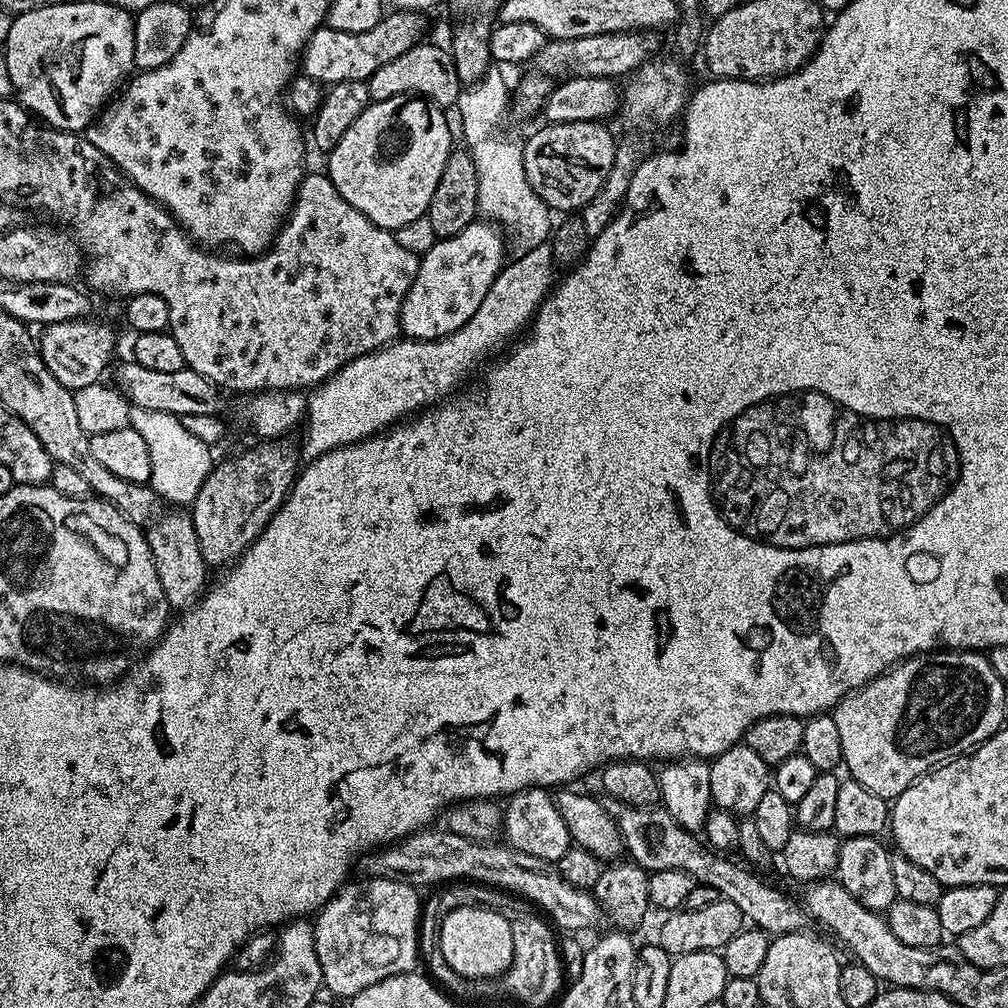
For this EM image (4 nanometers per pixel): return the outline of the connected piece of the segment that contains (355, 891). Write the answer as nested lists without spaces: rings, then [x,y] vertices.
[[[373,876],[344,887],[314,916],[314,950],[322,966],[323,987],[336,996],[351,998],[391,976],[411,972],[421,955],[418,933],[422,897],[406,882]]]

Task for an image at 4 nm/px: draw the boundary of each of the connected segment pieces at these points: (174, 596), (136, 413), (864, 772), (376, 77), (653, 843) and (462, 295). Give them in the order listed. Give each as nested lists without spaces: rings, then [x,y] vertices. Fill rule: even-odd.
[[[176,510],[166,515],[156,526],[156,530],[147,531],[148,548],[154,558],[155,570],[162,585],[163,596],[169,607],[174,610],[186,610],[196,603],[208,584],[207,565],[198,547],[197,534],[191,517]]]
[[[132,408],[130,427],[142,434],[146,441],[146,450],[150,450],[150,478],[148,484],[156,491],[161,501],[168,500],[172,506],[190,506],[194,498],[198,498],[198,490],[202,490],[202,482],[212,473],[214,459],[213,449],[202,438],[194,438],[190,430],[186,430],[183,419],[165,412]]]
[[[976,650],[922,652],[919,656],[910,656],[907,660],[900,661],[899,664],[895,664],[893,668],[889,668],[880,676],[874,677],[868,684],[863,684],[855,692],[848,693],[831,713],[834,722],[838,722],[838,735],[842,741],[842,758],[844,759],[843,767],[848,768],[847,775],[862,786],[866,786],[866,790],[870,790],[870,794],[878,794],[878,798],[889,802],[896,800],[902,794],[902,790],[909,788],[919,776],[955,757],[971,752],[983,740],[989,740],[995,732],[1000,731],[1006,720],[1002,714],[1002,702],[1006,699],[1004,688],[1006,688],[1005,681],[1000,680],[998,674],[994,674],[987,655]]]
[[[421,42],[415,44],[406,54],[398,54],[392,62],[386,62],[380,70],[374,70],[374,74],[368,81],[369,101],[385,100],[395,96],[422,96],[433,104],[441,106],[455,105],[462,91],[462,85],[458,78],[458,70],[454,70],[454,58],[447,47],[439,48],[436,44]]]
[[[629,804],[619,805],[615,809],[614,819],[618,830],[620,831],[620,841],[623,851],[628,852],[627,859],[640,868],[644,868],[649,874],[658,870],[682,870],[695,878],[697,885],[705,888],[718,890],[721,898],[734,902],[738,910],[742,910],[745,921],[751,922],[755,927],[771,934],[773,937],[781,936],[787,932],[799,932],[805,927],[806,912],[799,899],[791,900],[784,892],[779,892],[772,884],[767,884],[767,879],[761,878],[756,872],[749,870],[743,863],[735,864],[732,860],[727,860],[727,855],[708,847],[703,839],[697,838],[693,833],[688,832],[670,814],[663,806],[651,804],[650,806],[630,806]]]
[[[473,222],[466,226],[466,230],[462,230],[462,234],[454,234],[445,240],[437,239],[435,243],[428,253],[420,256],[420,265],[414,274],[414,282],[402,302],[400,311],[401,333],[414,340],[442,338],[458,330],[458,326],[466,326],[466,322],[470,322],[470,317],[474,315],[474,310],[478,310],[482,298],[486,298],[486,290],[490,290],[494,278],[506,263],[505,233],[491,222]]]

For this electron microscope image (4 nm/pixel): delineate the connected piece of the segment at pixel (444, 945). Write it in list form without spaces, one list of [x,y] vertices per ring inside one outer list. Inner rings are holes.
[[[460,908],[447,912],[440,926],[442,955],[451,969],[468,979],[503,977],[514,958],[512,921],[492,908]]]

